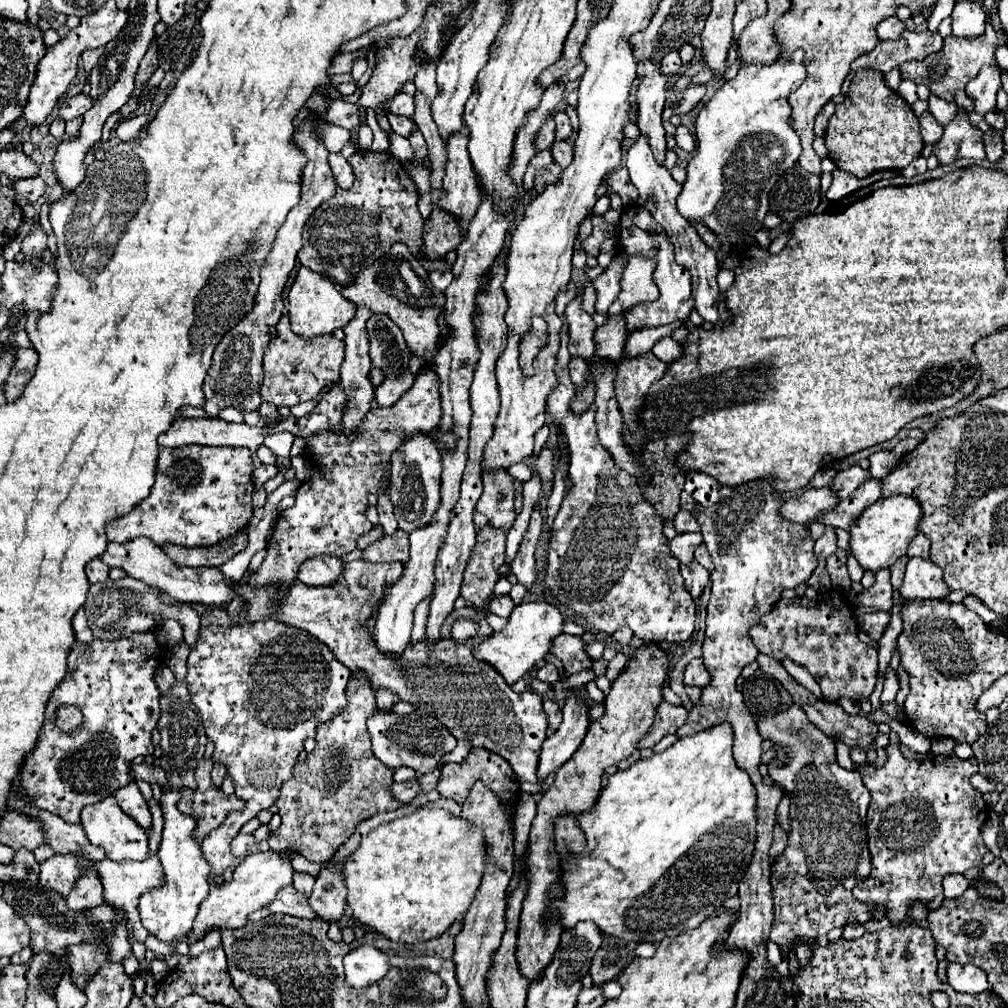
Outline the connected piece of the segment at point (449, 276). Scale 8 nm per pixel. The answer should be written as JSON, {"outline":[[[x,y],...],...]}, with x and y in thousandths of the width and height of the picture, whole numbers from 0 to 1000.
{"outline":[[[443,268],[443,270],[428,270],[426,272],[426,278],[428,278],[428,282],[436,288],[436,290],[441,290],[443,288],[443,284],[447,282],[447,278],[449,278],[449,270],[447,268]]]}

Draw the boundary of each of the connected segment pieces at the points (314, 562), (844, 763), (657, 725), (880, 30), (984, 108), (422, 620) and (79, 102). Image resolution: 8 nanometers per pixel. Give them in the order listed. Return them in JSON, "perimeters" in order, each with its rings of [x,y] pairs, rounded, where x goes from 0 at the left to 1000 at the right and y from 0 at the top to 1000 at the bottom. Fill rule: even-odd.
{"perimeters":[[[[311,552],[305,554],[297,565],[295,575],[299,575],[305,581],[322,581],[328,579],[330,573],[338,569],[338,556],[332,552]]],[[[824,732],[829,741],[829,751],[831,758],[840,764],[848,764],[849,759],[844,755],[842,741],[838,737],[834,736],[832,732]]],[[[656,696],[652,700],[652,708],[650,708],[650,714],[648,714],[644,726],[634,734],[632,742],[634,744],[648,742],[658,730],[670,728],[672,722],[676,722],[676,718],[680,716],[680,710],[682,710],[682,704],[680,702],[668,700],[664,696]]],[[[884,16],[870,26],[870,36],[872,40],[890,40],[890,36],[894,36],[896,30],[898,30],[898,24],[890,16]]],[[[975,65],[965,77],[963,83],[957,85],[957,91],[967,101],[967,111],[981,111],[987,107],[989,89],[993,85],[993,69],[989,65]]],[[[427,589],[424,593],[420,594],[412,603],[411,618],[407,636],[409,640],[420,634],[422,631],[428,593],[430,593],[430,589]]],[[[76,93],[76,95],[64,95],[59,103],[59,107],[55,109],[55,115],[61,117],[61,119],[72,119],[72,117],[78,117],[84,113],[84,109],[90,107],[90,97],[84,95],[84,93]]]]}

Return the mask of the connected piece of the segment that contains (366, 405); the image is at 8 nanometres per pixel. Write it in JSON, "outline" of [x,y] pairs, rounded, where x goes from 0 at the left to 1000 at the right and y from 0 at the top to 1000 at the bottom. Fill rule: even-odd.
{"outline":[[[354,304],[352,315],[340,325],[342,327],[342,357],[338,361],[338,383],[346,393],[346,401],[342,405],[340,413],[340,425],[346,433],[350,433],[350,425],[354,423],[356,417],[362,415],[362,411],[368,405],[368,399],[372,397],[372,385],[366,379],[366,365],[368,365],[368,355],[366,355],[366,337],[364,337],[364,317],[368,313],[368,308],[364,304]]]}

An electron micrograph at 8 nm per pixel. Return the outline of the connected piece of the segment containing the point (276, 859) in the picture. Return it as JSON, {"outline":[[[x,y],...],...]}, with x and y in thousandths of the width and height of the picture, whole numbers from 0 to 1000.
{"outline":[[[267,843],[267,845],[253,845],[253,847],[243,849],[239,857],[233,861],[231,871],[227,875],[219,877],[217,881],[209,879],[209,887],[199,897],[193,917],[191,917],[191,925],[188,925],[186,933],[197,935],[203,931],[207,923],[213,923],[213,921],[241,921],[249,905],[267,897],[279,881],[289,877],[291,873],[291,861],[289,861],[289,851],[287,851],[289,847],[291,847],[289,843],[287,845]]]}

